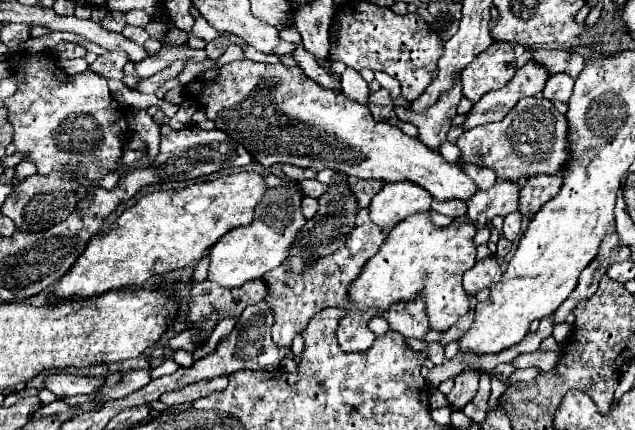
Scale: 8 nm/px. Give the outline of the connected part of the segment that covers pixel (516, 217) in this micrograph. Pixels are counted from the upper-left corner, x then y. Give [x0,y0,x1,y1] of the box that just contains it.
[502,212,522,242]

